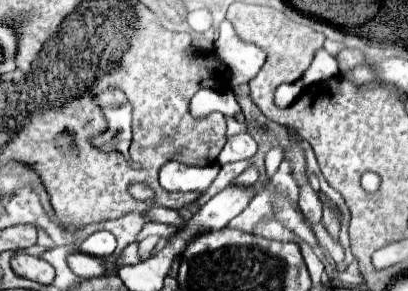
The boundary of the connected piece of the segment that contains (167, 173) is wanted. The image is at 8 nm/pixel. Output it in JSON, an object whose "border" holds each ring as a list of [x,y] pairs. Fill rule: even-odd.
{"border":[[[170,161],[160,171],[160,183],[164,189],[198,191],[202,195],[206,193],[206,189],[218,175],[218,169],[220,169],[218,163],[208,165],[208,167],[190,167],[178,161]]]}

